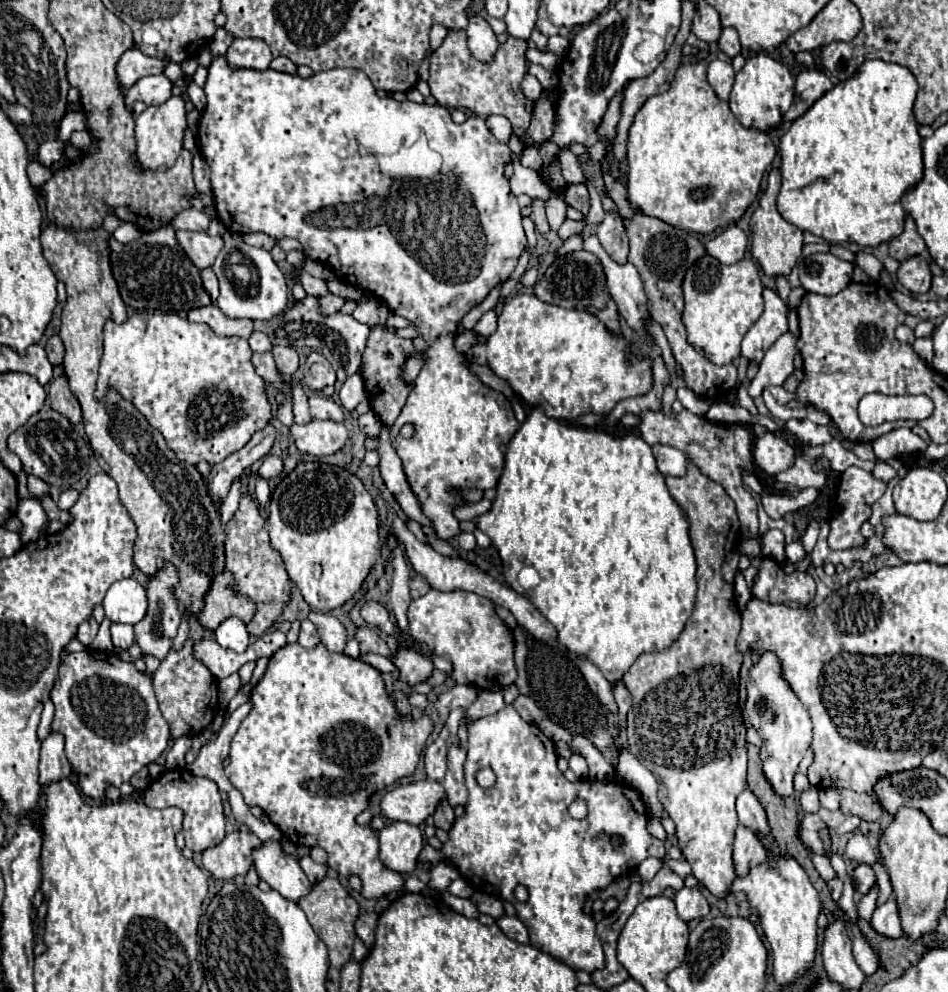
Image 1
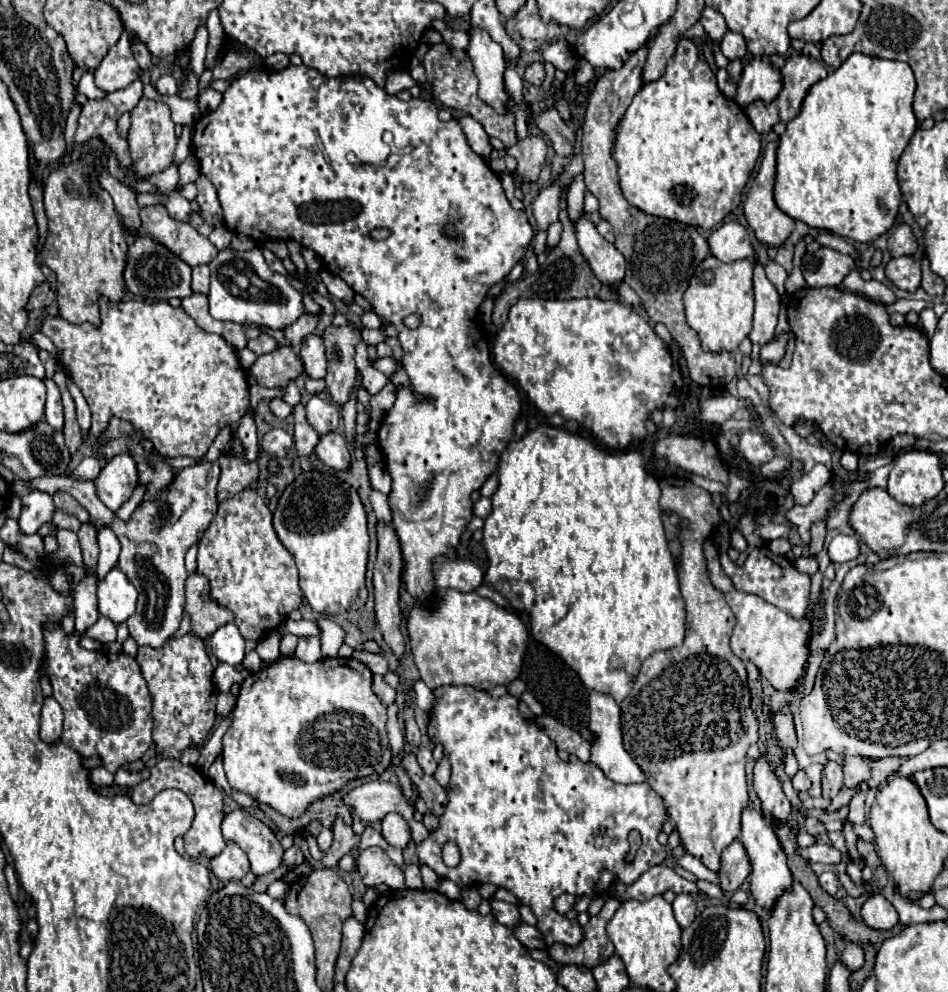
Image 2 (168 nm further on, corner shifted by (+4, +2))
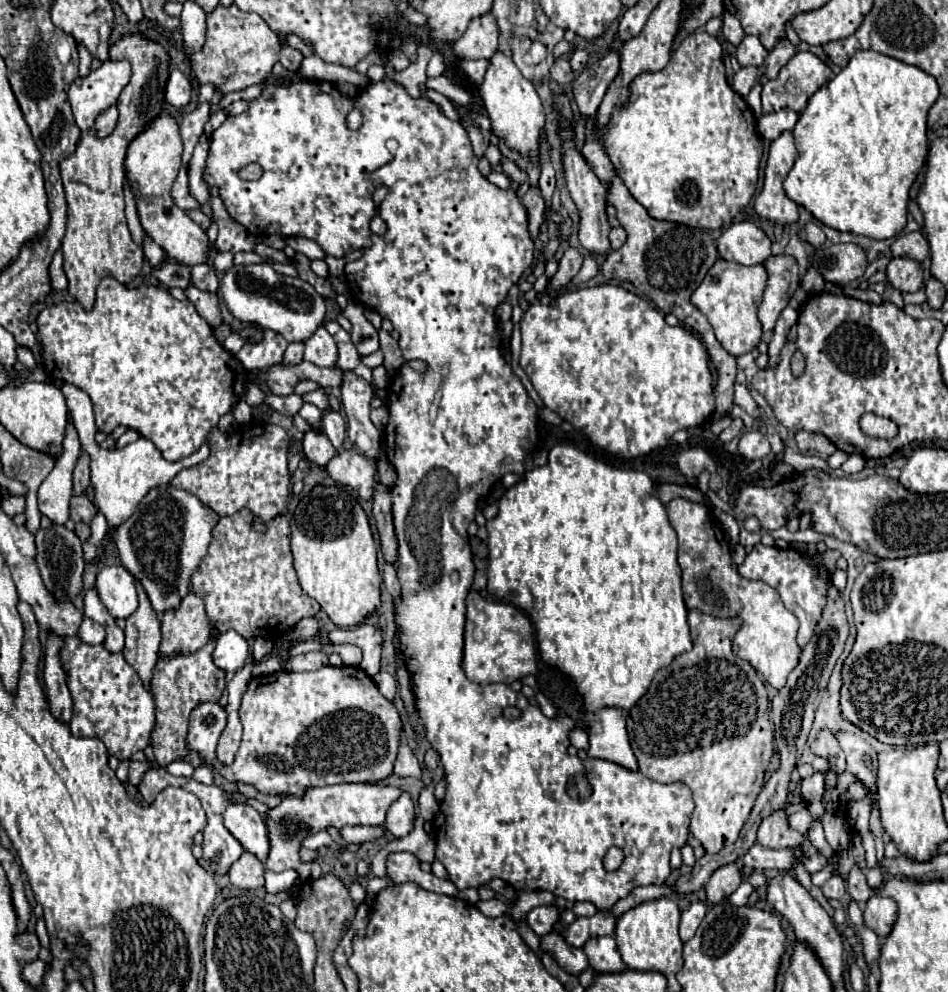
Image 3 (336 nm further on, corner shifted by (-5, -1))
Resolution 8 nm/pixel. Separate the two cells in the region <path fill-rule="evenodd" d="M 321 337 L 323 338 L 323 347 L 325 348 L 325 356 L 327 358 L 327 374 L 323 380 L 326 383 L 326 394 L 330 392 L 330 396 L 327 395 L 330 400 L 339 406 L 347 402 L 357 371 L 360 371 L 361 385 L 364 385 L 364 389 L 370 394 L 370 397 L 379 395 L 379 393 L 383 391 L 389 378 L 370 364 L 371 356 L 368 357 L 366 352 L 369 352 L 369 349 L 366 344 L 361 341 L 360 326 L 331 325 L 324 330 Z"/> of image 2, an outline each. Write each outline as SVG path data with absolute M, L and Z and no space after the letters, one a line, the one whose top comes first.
M356 325L328 326L321 336L327 358L326 394L337 405L344 405L356 377L355 352L361 342L361 329Z
M361 341L357 344L357 351L355 352L355 363L357 371L361 373L361 385L364 385L364 389L371 396L379 395L383 391L384 386L388 383L389 378L383 373L379 372L378 369L374 368L370 364L371 356L368 357L369 349L366 344Z

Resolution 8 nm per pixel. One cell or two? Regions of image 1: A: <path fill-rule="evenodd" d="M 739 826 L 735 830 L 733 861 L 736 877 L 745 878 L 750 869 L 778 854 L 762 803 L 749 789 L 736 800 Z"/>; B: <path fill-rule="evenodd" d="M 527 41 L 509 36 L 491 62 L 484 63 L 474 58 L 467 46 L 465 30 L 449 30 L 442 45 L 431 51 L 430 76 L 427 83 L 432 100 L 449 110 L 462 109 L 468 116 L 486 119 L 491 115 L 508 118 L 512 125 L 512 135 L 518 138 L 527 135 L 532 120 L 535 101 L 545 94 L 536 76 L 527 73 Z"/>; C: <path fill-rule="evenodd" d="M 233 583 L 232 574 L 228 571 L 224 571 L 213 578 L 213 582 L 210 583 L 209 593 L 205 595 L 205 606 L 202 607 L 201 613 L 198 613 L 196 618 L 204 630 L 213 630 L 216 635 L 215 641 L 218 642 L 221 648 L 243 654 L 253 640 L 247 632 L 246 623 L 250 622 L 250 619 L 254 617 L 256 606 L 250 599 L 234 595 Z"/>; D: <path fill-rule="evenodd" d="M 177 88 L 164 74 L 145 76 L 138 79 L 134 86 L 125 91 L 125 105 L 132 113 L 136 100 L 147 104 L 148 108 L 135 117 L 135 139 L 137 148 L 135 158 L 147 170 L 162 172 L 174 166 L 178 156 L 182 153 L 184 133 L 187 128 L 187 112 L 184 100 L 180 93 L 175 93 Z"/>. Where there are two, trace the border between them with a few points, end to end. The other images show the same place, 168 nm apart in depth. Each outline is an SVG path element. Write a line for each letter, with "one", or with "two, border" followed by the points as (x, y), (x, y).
A: two, border (739, 825), (741, 824), (751, 829), (770, 855)
B: two, border (526, 72), (520, 83), (521, 91), (530, 100), (534, 101)
C: two, border (245, 623), (239, 617), (230, 616), (213, 630)
D: two, border (175, 93), (162, 103), (148, 106)

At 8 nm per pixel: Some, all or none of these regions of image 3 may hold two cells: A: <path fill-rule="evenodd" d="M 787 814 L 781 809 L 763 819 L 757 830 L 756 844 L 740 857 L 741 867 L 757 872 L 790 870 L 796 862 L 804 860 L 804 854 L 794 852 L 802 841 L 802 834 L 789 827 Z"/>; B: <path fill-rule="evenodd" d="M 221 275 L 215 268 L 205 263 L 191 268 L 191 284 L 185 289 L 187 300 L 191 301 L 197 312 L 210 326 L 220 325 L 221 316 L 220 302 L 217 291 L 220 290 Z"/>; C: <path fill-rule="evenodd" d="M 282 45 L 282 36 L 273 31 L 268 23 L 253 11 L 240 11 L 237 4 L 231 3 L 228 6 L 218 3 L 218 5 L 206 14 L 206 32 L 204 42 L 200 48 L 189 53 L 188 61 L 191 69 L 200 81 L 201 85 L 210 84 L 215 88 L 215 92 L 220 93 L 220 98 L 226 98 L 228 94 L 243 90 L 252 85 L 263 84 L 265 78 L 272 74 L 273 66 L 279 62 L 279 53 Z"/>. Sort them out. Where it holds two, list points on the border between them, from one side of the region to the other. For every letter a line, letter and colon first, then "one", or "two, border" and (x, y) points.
A: two, border (756, 844), (769, 849), (793, 848)
B: two, border (191, 284), (194, 284), (201, 290), (216, 292)
C: one

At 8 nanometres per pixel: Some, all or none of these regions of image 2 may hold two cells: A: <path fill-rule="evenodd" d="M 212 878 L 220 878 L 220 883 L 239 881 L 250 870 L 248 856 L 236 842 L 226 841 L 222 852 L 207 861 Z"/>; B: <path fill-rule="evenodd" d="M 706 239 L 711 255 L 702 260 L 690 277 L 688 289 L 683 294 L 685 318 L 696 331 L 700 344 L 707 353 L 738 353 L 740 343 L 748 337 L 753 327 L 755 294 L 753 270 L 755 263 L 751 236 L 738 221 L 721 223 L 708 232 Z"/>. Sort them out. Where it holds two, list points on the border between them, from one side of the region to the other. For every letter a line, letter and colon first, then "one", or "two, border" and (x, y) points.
A: one
B: two, border (711, 255), (725, 262), (751, 258)

